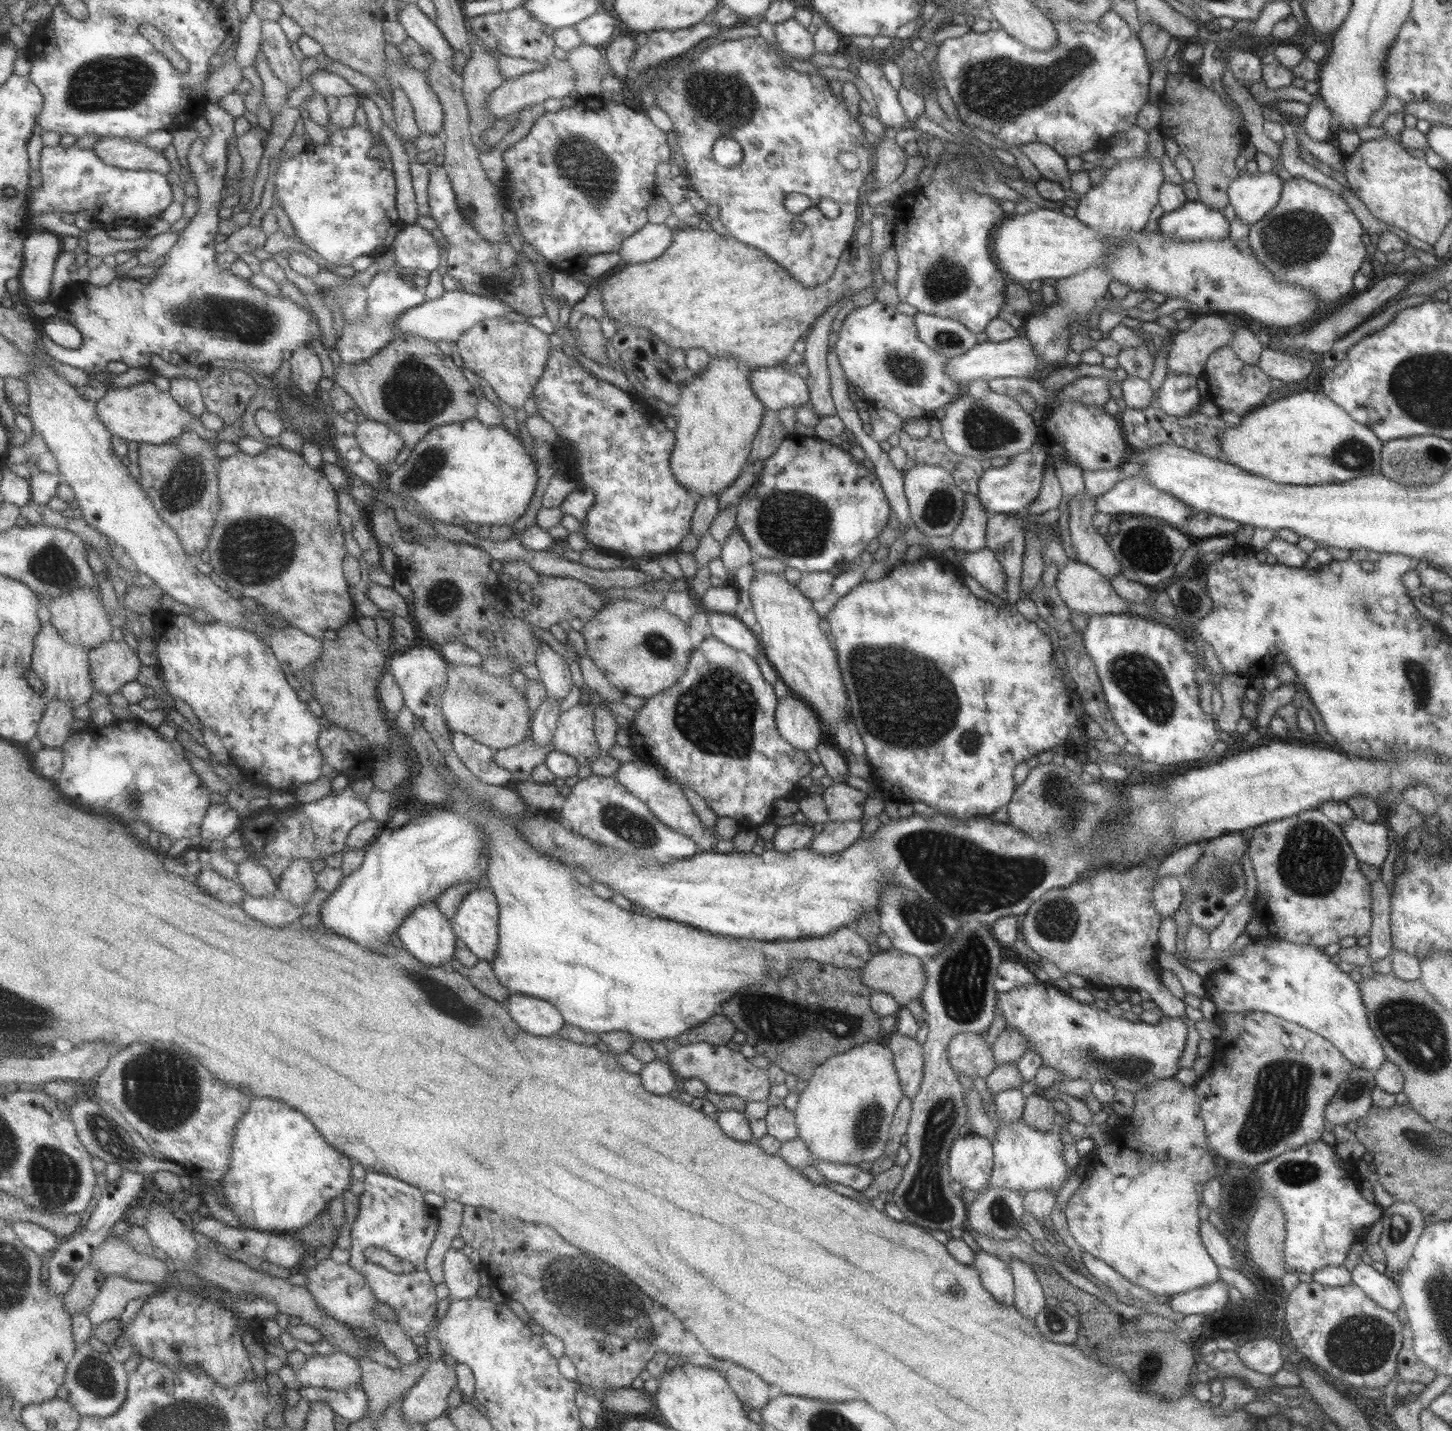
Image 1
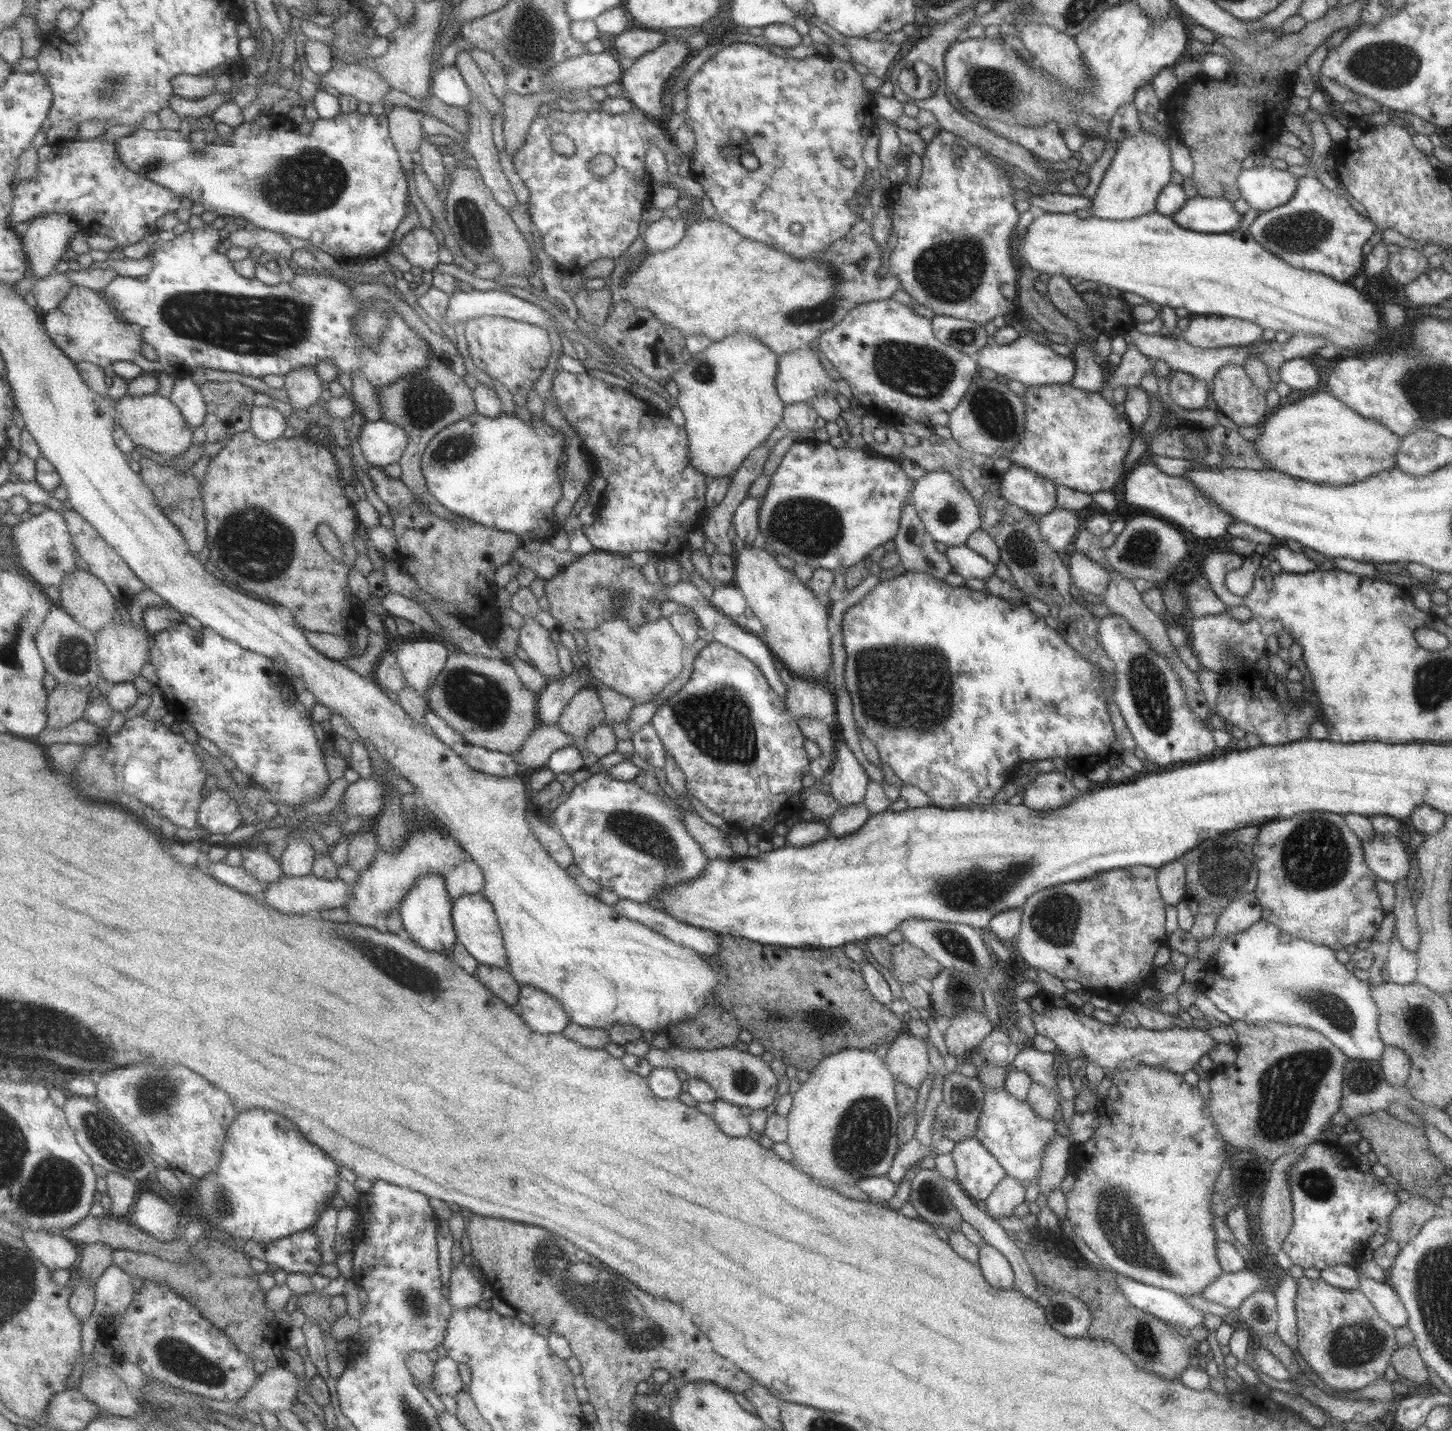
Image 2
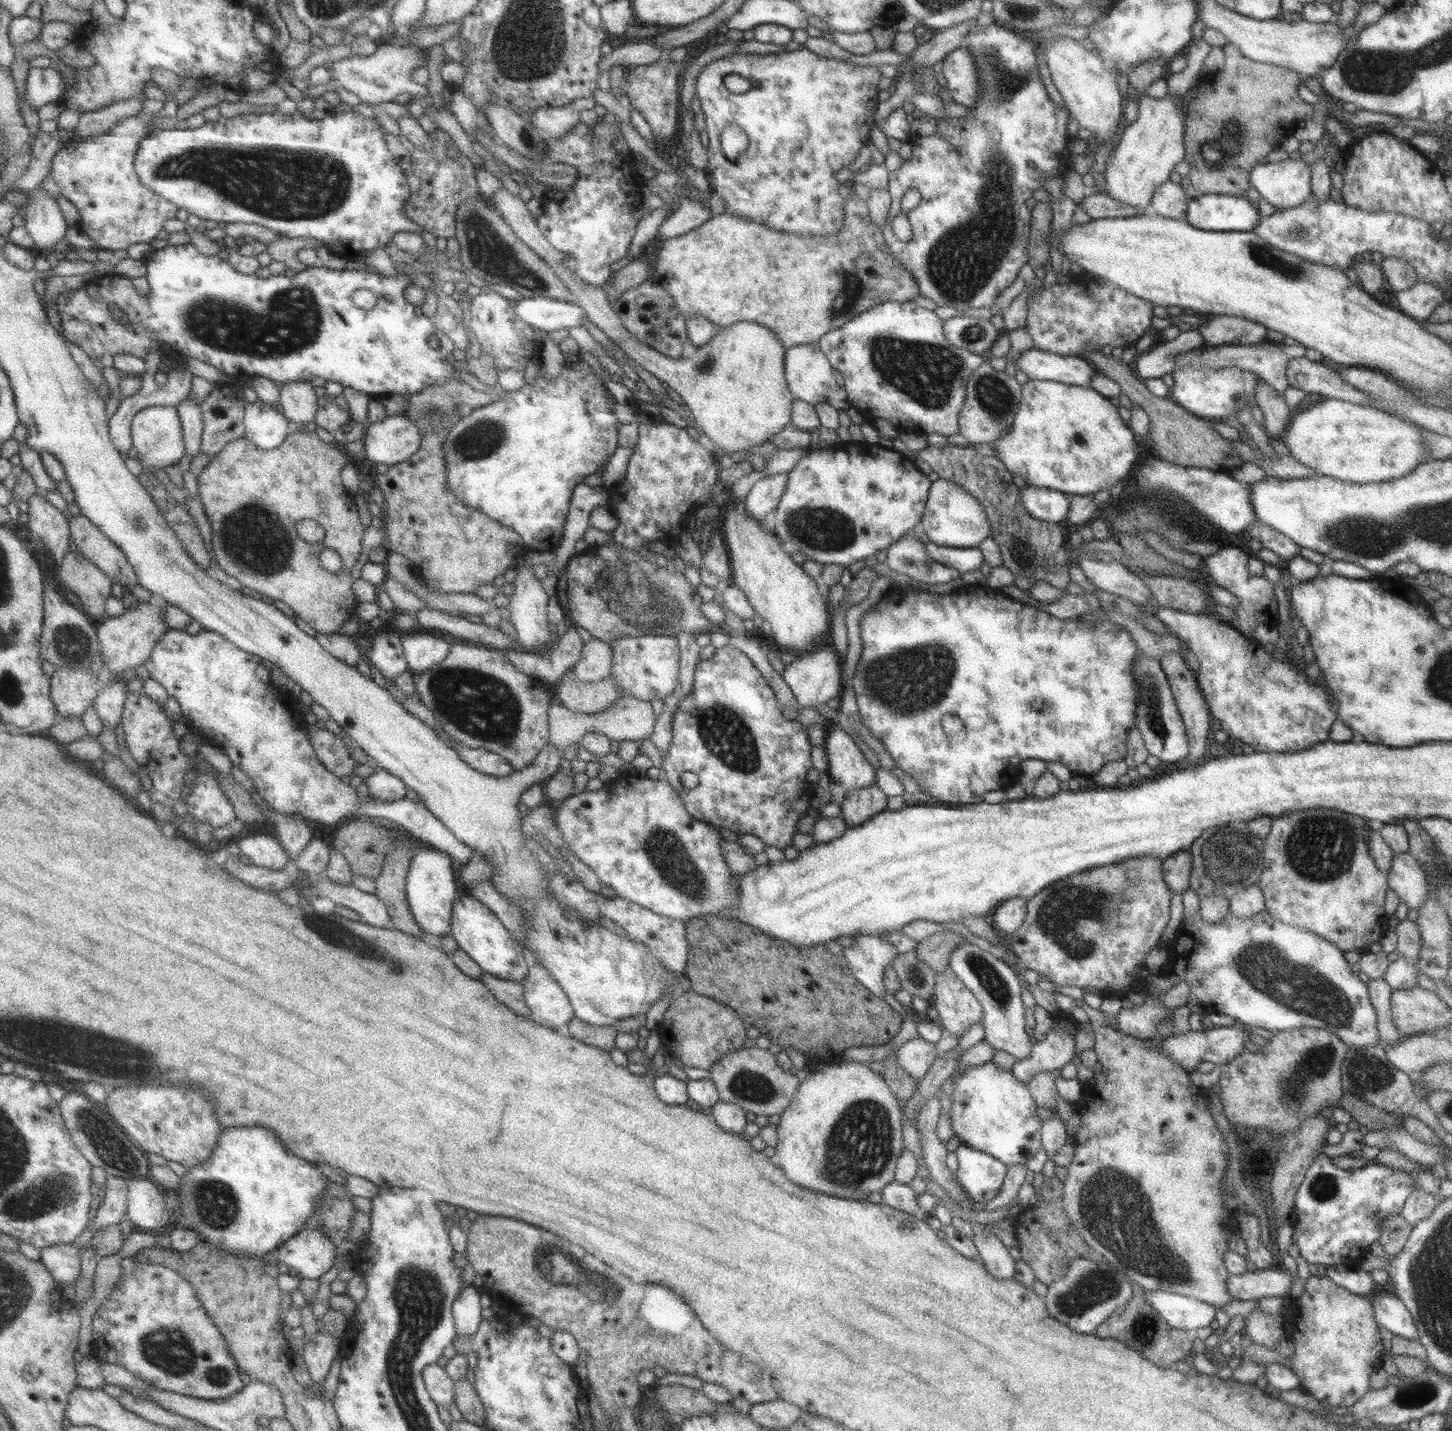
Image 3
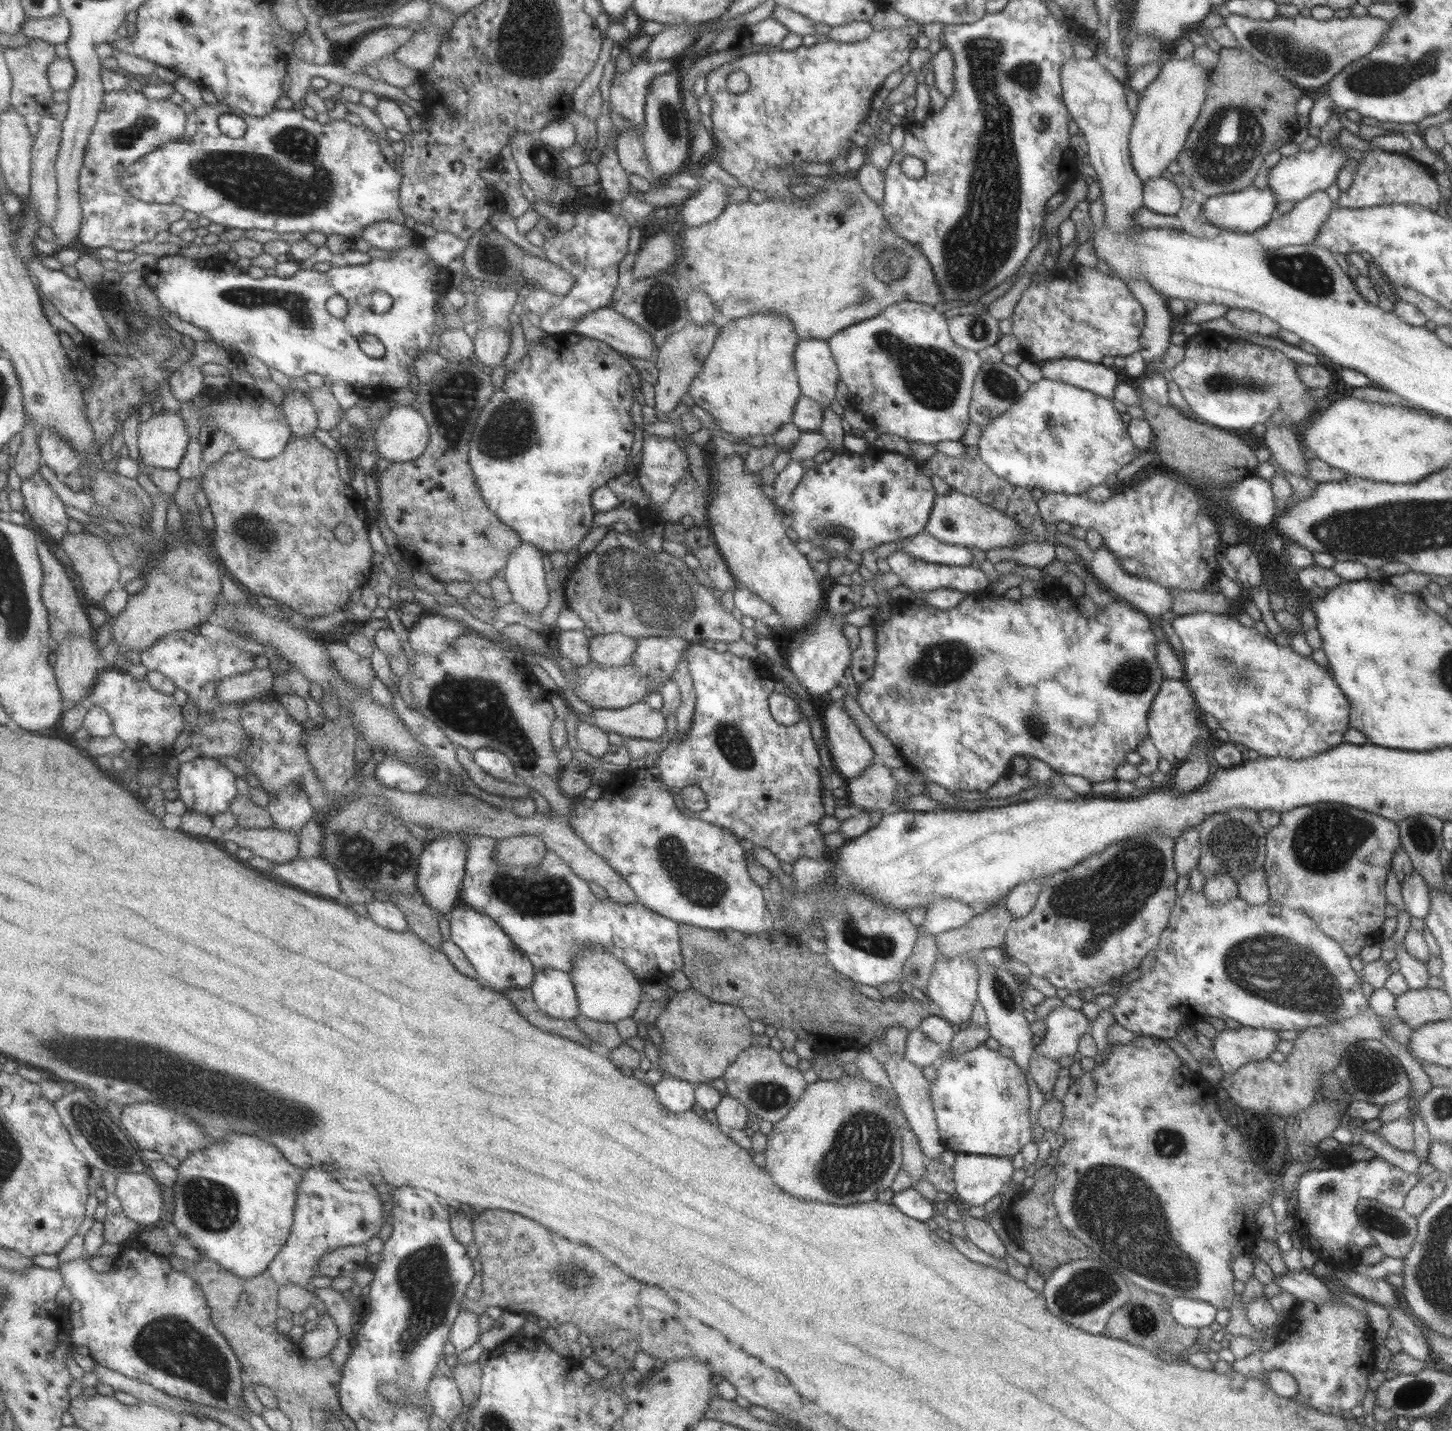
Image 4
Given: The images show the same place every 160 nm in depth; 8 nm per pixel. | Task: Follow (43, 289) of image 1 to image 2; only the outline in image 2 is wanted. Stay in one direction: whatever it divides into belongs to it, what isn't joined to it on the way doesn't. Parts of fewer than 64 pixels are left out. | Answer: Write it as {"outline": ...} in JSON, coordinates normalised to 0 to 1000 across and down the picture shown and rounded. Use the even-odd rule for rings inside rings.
{"outline":[[[30,150],[21,154],[16,169],[22,192],[25,196],[39,190],[39,184],[54,161],[59,161],[48,150]]]}

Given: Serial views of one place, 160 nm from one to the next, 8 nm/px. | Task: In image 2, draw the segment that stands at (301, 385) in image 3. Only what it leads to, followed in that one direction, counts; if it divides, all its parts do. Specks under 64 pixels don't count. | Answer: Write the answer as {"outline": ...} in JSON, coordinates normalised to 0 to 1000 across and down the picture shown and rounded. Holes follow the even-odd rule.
{"outline":[[[206,256],[198,260],[191,271],[196,271],[199,282],[207,289],[225,277],[218,256]]]}

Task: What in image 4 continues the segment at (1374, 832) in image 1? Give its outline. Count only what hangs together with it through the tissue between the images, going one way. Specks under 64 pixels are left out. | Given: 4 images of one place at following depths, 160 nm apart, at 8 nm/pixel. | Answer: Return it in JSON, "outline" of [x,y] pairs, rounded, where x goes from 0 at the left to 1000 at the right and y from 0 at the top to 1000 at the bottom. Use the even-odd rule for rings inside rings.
{"outline":[[[974,609],[966,614],[964,616],[964,624],[967,636],[971,640],[981,642],[984,637],[985,628],[983,625],[983,619],[980,616],[979,612]]]}

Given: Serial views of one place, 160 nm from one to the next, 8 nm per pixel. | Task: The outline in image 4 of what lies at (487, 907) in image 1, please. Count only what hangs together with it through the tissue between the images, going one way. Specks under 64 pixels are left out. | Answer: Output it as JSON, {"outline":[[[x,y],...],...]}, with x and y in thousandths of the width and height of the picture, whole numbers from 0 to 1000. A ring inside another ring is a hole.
{"outline":[[[324,633],[312,635],[310,639],[311,655],[313,660],[319,663],[320,669],[326,674],[329,684],[333,684],[342,693],[346,693],[348,690],[362,690],[366,688],[368,676],[363,671],[354,658],[337,640],[329,637]]]}

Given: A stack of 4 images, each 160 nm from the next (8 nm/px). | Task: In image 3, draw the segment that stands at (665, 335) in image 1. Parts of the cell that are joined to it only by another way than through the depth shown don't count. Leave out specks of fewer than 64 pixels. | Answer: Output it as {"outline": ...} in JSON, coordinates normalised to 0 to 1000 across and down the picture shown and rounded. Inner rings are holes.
{"outline":[[[590,136],[581,138],[581,154],[581,158],[572,164],[560,165],[560,166],[550,166],[548,164],[539,164],[539,162],[531,162],[525,157],[521,157],[519,154],[503,151],[501,149],[497,149],[490,151],[488,154],[484,155],[481,158],[474,161],[469,165],[457,168],[457,172],[452,175],[451,177],[451,183],[448,189],[448,197],[454,198],[457,203],[461,205],[461,208],[463,209],[464,214],[466,214],[466,217],[469,219],[469,222],[472,224],[476,222],[484,222],[490,226],[494,227],[495,229],[503,228],[511,224],[519,225],[524,227],[524,229],[530,230],[534,234],[538,242],[545,243],[552,240],[562,240],[562,239],[568,233],[581,226],[583,226],[586,222],[604,214],[604,212],[610,210],[622,211],[627,210],[629,208],[633,207],[633,201],[630,198],[630,195],[627,194],[627,191],[625,191],[621,184],[614,180],[611,171],[610,171],[607,166],[607,160],[604,159],[598,150],[598,145],[596,140],[593,140]]]}

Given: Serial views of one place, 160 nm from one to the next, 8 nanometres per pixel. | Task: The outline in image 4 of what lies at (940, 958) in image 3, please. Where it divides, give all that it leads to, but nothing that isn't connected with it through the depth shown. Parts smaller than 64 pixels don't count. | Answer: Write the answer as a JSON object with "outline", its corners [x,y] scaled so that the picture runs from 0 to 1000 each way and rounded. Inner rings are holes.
{"outline":[[[691,630],[686,631],[676,639],[671,639],[666,646],[644,653],[645,667],[656,669],[678,662],[690,662],[693,650],[698,642]]]}

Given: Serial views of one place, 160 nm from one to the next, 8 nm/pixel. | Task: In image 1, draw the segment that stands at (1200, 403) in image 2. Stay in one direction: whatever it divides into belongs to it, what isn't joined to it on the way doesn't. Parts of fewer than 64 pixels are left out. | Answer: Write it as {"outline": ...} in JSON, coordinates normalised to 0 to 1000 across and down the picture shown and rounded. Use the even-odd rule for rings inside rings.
{"outline":[[[804,260],[801,268],[795,274],[797,279],[793,283],[797,284],[801,289],[815,292],[825,287],[826,274],[824,270],[824,263],[820,261],[809,261]]]}

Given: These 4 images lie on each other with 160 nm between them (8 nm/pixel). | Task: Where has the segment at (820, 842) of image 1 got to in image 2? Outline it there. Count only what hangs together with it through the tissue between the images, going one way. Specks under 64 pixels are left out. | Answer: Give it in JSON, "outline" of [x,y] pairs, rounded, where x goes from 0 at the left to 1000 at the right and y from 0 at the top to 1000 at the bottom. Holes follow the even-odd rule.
{"outline":[[[594,560],[581,565],[578,565],[573,571],[567,573],[570,579],[571,585],[582,584],[592,580],[598,572]]]}

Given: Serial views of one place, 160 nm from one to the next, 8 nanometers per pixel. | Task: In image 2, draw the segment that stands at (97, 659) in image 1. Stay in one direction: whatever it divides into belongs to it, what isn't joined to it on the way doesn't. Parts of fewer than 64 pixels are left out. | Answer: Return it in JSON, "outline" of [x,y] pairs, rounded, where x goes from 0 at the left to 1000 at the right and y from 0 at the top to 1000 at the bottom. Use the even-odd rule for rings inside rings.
{"outline":[[[87,435],[76,435],[74,439],[69,440],[66,442],[67,444],[67,463],[70,466],[70,470],[73,477],[75,479],[79,479],[85,477],[89,477],[93,475],[94,472],[97,472],[97,468],[100,464],[104,463],[104,458],[103,456],[105,454],[104,450],[103,450],[103,445],[93,437],[87,437]]]}

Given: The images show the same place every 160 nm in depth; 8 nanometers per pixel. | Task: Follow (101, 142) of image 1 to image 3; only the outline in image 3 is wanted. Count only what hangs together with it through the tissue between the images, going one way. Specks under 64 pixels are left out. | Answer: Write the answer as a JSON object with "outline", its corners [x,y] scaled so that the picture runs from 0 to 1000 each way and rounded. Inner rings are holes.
{"outline":[[[244,75],[236,78],[226,78],[222,83],[211,83],[211,80],[202,78],[194,80],[192,78],[181,80],[165,80],[161,83],[153,81],[149,85],[142,85],[140,87],[132,90],[108,91],[101,94],[97,99],[95,108],[93,111],[94,119],[96,124],[108,136],[113,137],[115,140],[123,143],[123,145],[129,147],[138,154],[148,154],[151,157],[157,155],[169,155],[170,157],[178,157],[182,158],[194,165],[200,166],[218,166],[222,169],[224,174],[229,175],[236,180],[249,181],[255,175],[263,173],[267,169],[270,169],[271,165],[275,162],[286,162],[291,164],[293,161],[292,158],[282,153],[280,150],[280,142],[283,137],[283,131],[280,127],[280,121],[269,108],[264,87],[260,82],[253,82]]]}

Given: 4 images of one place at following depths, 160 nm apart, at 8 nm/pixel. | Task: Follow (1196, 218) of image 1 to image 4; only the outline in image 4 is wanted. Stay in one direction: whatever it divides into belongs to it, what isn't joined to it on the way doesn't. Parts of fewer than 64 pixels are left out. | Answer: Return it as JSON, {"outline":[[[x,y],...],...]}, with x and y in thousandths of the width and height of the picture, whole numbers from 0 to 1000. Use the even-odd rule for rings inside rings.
{"outline":[[[862,129],[852,134],[826,138],[826,141],[826,148],[824,150],[826,154],[848,161],[853,161],[855,163],[862,163],[865,159],[871,158],[876,153],[879,143],[877,135],[873,131],[865,132]]]}

